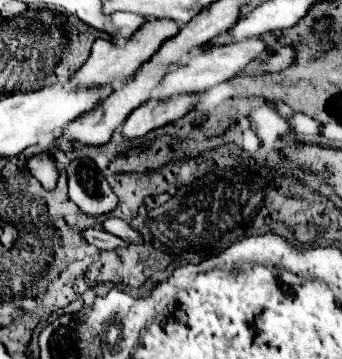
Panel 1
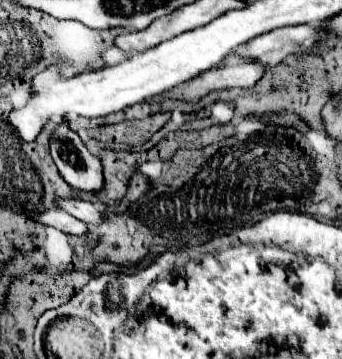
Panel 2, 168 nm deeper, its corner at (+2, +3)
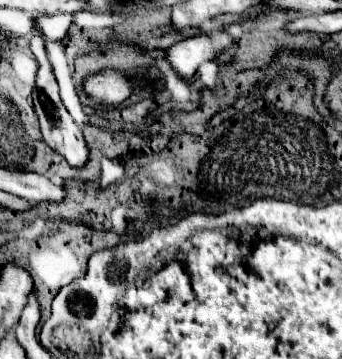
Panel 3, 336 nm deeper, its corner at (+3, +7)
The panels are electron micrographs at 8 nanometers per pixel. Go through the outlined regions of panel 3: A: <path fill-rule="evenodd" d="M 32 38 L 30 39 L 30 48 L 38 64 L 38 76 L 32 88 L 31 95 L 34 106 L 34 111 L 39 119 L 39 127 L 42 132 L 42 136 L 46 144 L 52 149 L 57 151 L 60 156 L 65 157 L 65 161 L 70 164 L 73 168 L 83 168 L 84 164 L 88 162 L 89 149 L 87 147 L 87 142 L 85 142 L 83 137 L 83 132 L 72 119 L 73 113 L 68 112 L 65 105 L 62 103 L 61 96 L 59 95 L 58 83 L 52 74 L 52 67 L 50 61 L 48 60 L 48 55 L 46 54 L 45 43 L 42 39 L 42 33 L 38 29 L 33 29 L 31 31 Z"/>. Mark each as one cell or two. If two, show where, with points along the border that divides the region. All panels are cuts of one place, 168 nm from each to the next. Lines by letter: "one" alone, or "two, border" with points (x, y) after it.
A: one

